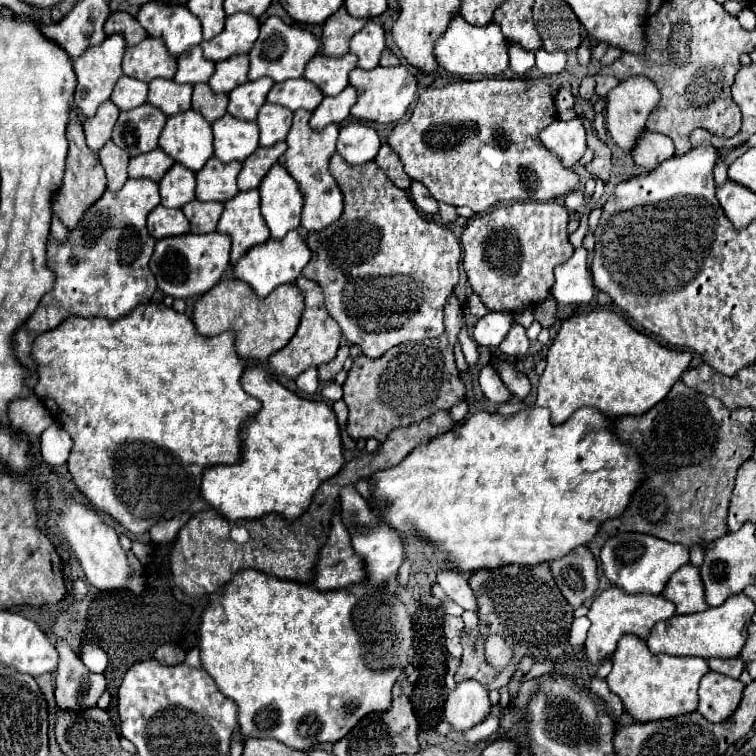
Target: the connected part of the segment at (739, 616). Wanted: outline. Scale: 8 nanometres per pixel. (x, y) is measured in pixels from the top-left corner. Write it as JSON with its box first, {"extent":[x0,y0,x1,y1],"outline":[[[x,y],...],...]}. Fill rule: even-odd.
{"extent":[648,596,754,658],"outline":[[[728,596],[722,606],[708,608],[704,612],[672,616],[670,620],[658,622],[652,628],[648,648],[654,654],[674,654],[674,656],[700,656],[700,658],[736,658],[746,642],[746,626],[754,614],[754,602],[744,596]]]}

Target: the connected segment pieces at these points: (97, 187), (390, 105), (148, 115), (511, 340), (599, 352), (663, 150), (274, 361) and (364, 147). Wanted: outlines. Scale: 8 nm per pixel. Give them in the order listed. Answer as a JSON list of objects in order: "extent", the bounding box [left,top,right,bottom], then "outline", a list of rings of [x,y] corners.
[{"extent":[52,114,106,230],"outline":[[[72,114],[70,122],[68,122],[68,144],[70,144],[70,150],[68,150],[68,158],[66,158],[66,174],[62,180],[62,188],[60,188],[58,196],[54,198],[52,210],[68,230],[74,230],[80,224],[80,216],[84,216],[84,210],[88,210],[88,206],[92,206],[104,194],[106,176],[104,176],[104,168],[98,160],[98,154],[86,146],[82,124],[76,114]]]},{"extent":[350,66,416,124],"outline":[[[376,66],[372,70],[360,70],[354,68],[350,72],[350,84],[358,92],[358,100],[350,110],[350,116],[360,122],[380,122],[380,124],[392,124],[404,118],[408,106],[412,104],[416,96],[416,76],[406,66]]]},{"extent":[112,104,166,156],"outline":[[[142,104],[140,108],[120,112],[112,140],[130,156],[140,156],[158,148],[158,136],[164,124],[166,116],[162,110],[156,110],[152,104]]]},{"extent":[498,322,528,356],"outline":[[[518,322],[512,324],[512,330],[508,330],[504,342],[498,346],[502,354],[508,354],[508,356],[520,356],[520,354],[526,354],[528,350],[528,336],[526,336],[526,328]]]},{"extent":[498,310,692,424],"outline":[[[594,310],[562,322],[546,360],[548,364],[538,384],[538,400],[534,404],[500,404],[498,414],[508,416],[524,408],[542,406],[550,410],[552,424],[564,424],[580,408],[594,408],[610,418],[638,416],[666,398],[668,390],[690,366],[692,354],[660,346],[636,332],[612,310]]]},{"extent":[632,130,674,170],"outline":[[[644,130],[644,134],[636,140],[636,146],[632,146],[632,160],[646,170],[654,170],[658,164],[672,156],[674,156],[672,140],[652,130]]]},{"extent":[270,276,340,378],"outline":[[[300,276],[296,278],[296,286],[304,296],[304,312],[300,318],[300,326],[296,330],[296,334],[292,336],[292,340],[278,350],[276,354],[270,356],[270,366],[276,374],[286,376],[286,378],[296,378],[298,374],[302,374],[302,370],[310,368],[310,366],[320,366],[320,364],[328,364],[334,356],[336,350],[340,346],[340,328],[338,324],[328,316],[326,308],[324,308],[324,296],[322,290],[308,278]]]},{"extent":[336,122,380,166],"outline":[[[352,122],[340,128],[336,152],[352,166],[362,166],[372,162],[380,150],[380,138],[374,128]]]}]

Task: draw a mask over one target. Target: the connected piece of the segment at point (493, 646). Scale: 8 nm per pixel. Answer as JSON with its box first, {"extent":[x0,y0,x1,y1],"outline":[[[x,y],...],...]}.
{"extent":[484,634,514,672],"outline":[[[490,634],[484,638],[484,652],[486,652],[486,662],[496,672],[508,668],[514,662],[512,648],[504,642],[504,638],[500,638],[496,634]]]}

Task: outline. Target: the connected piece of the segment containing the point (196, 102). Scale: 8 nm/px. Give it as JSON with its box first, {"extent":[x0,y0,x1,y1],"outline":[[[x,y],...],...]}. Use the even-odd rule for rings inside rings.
{"extent":[192,84,228,124],"outline":[[[196,84],[192,94],[192,110],[200,112],[210,124],[226,114],[228,94],[216,94],[208,84]]]}

